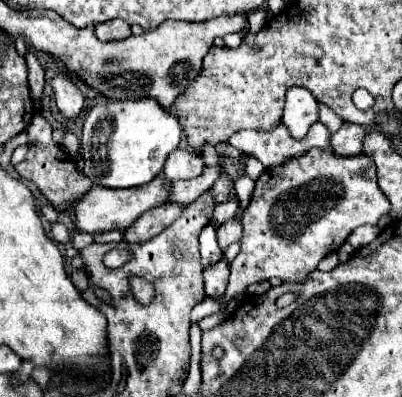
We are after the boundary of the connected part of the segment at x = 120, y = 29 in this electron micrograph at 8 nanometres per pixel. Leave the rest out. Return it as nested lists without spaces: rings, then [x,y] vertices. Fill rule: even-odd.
[[[108,20],[102,24],[96,24],[96,36],[102,42],[124,40],[130,36],[130,26],[124,20]]]

